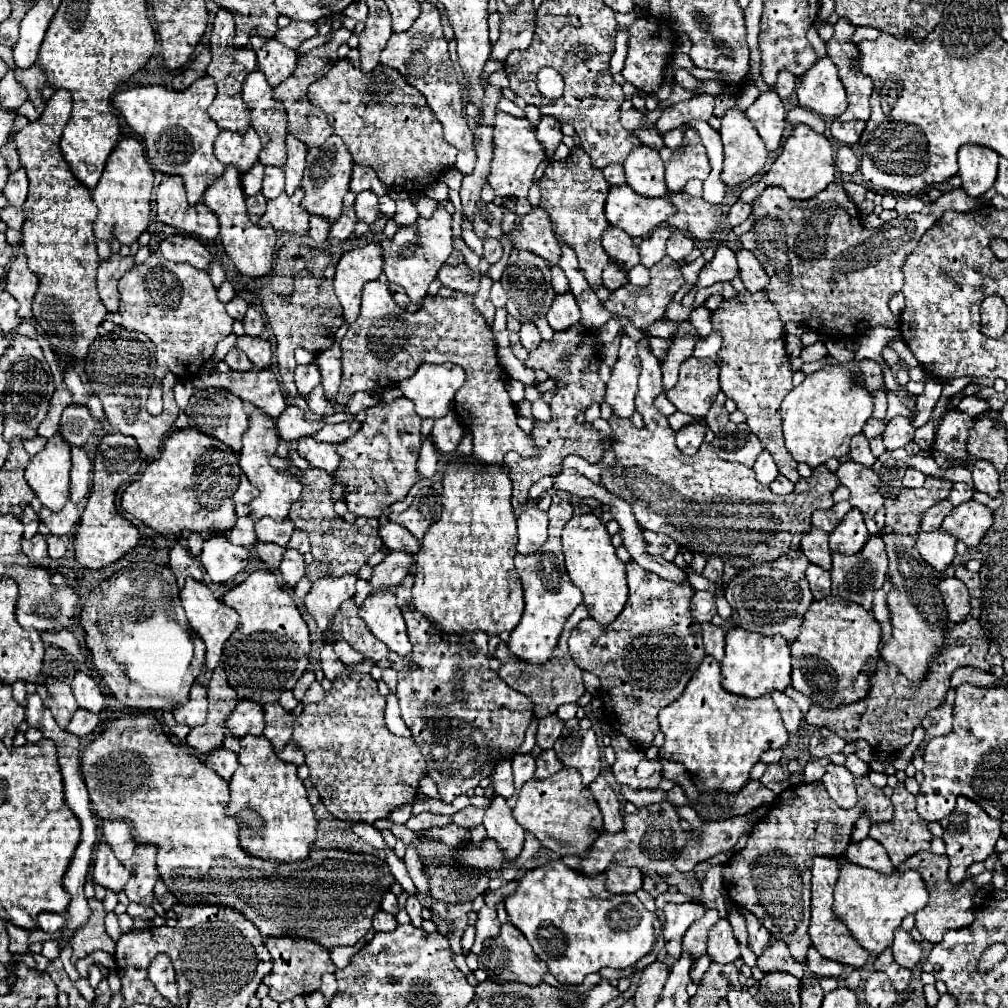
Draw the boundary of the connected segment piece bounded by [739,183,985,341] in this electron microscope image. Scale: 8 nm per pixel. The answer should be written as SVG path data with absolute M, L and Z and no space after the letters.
M839 183L829 185L815 199L807 199L807 201L789 199L783 189L771 187L765 189L761 197L753 203L753 213L755 213L753 229L741 235L739 241L743 249L751 251L761 261L765 273L769 273L769 285L765 293L769 301L775 305L775 309L779 311L783 323L795 321L831 339L851 341L865 335L867 329L871 327L885 325L885 327L899 329L897 315L889 311L887 303L891 295L895 295L903 287L901 265L905 257L917 247L921 235L929 229L929 225L933 225L941 217L941 213L945 211L969 213L981 205L985 205L985 199L973 199L963 189L953 189L949 193L943 193L935 203L925 205L923 211L915 213L913 217L895 219L893 223L885 223L879 229L865 229L859 225L857 207L847 199Z

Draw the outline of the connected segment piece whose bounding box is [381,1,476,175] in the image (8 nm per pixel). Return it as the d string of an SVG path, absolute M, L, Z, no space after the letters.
M421 3L421 15L405 33L395 33L387 47L381 51L381 63L397 69L409 85L415 85L421 95L425 95L427 105L431 107L437 121L443 125L443 137L451 143L458 154L454 166L462 175L473 172L476 153L473 147L473 133L463 117L463 89L457 81L453 63L447 53L447 41L443 37L443 25L439 21L439 11L431 3Z

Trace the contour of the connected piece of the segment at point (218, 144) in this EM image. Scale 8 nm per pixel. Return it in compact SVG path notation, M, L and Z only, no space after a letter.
M253 129L247 133L221 131L215 141L215 155L223 165L233 165L243 175L257 163L261 151L261 141Z

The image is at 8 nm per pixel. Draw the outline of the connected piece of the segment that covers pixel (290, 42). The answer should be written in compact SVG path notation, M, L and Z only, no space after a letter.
M291 21L285 29L279 29L277 31L277 35L275 35L275 39L281 43L281 45L285 45L285 47L289 47L289 49L299 49L299 45L305 41L305 39L309 39L309 37L313 37L313 35L317 35L317 25L315 23L309 23L309 21Z

